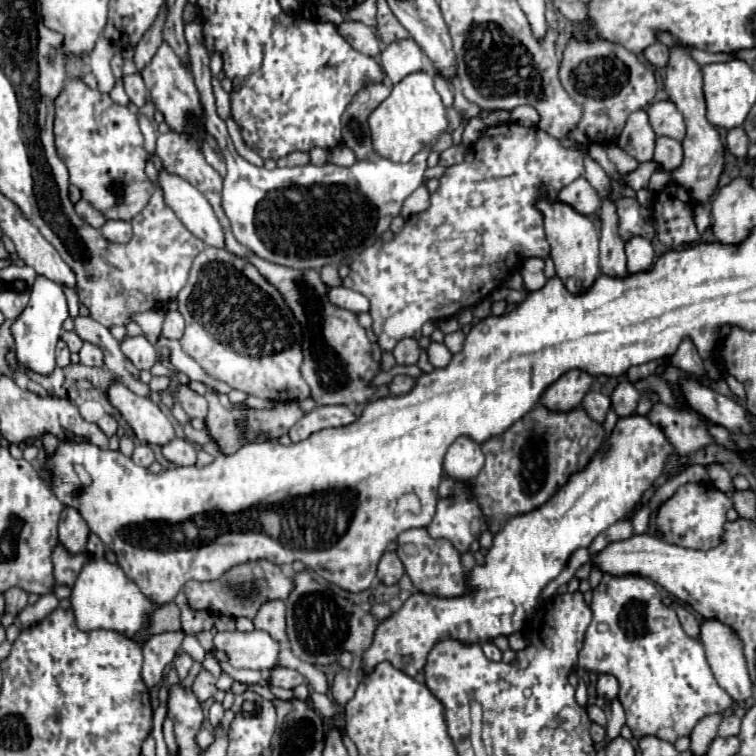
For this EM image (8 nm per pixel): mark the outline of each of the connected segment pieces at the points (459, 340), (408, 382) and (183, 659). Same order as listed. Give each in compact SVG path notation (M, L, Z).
M461 329L455 331L455 333L449 333L449 335L445 335L445 347L447 347L451 353L459 353L461 347L463 347L463 339L465 339L465 335L463 335Z
M397 375L393 381L391 381L391 385L389 385L389 389L391 389L391 393L393 395L403 395L403 393L409 393L411 389L413 389L413 385L415 385L415 377L407 377L407 375Z
M177 651L173 665L175 665L177 673L179 673L179 679L185 679L185 677L187 677L187 673L189 673L189 667L193 665L193 659L191 659L185 651Z

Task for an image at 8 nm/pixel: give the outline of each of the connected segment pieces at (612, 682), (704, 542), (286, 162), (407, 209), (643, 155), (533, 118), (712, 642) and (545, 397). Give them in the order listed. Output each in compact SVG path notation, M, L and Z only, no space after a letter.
M607 673L599 675L599 681L597 681L597 695L611 701L611 699L617 697L617 693L619 693L619 683L617 683L617 679L615 679L613 675L607 675Z
M685 483L671 499L667 499L655 515L655 527L667 543L685 545L691 549L713 549L721 543L723 527L727 523L725 513L733 507L731 499L715 489L711 483Z
M295 151L281 159L281 167L297 167L297 165L309 165L309 153Z
M427 183L419 185L403 203L403 211L401 211L401 217L411 217L411 215L417 215L421 211L425 211L429 207L429 191L427 191Z
M639 109L633 111L627 117L627 123L617 137L615 145L623 151L627 151L631 157L635 157L639 163L653 159L653 147L655 147L657 135L651 129L651 123L647 119L647 111Z
M523 105L523 107L517 107L511 111L511 119L521 123L521 125L527 125L527 127L535 127L537 121L539 121L539 113L529 107L529 105Z
M703 619L703 623L701 623L701 643L705 647L705 655L707 655L707 661L711 665L711 671L715 675L717 683L735 701L745 701L747 697L751 697L751 679L749 679L749 673L747 673L743 643L737 637L737 633L729 625L721 623L719 619Z
M579 369L567 371L553 385L549 385L549 389L545 389L539 403L545 405L547 409L565 413L569 409L575 409L581 403L581 399L585 397L585 393L591 389L593 383L595 377L587 375L585 371Z

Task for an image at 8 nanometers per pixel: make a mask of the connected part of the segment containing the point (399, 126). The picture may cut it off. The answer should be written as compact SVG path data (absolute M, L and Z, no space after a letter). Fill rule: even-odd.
M427 71L411 73L403 81L399 81L391 95L369 115L369 127L371 127L371 139L375 151L391 159L395 163L411 161L415 153L419 153L423 147L431 145L445 129L447 129L447 113L445 105L441 101L441 95L435 91L433 75Z

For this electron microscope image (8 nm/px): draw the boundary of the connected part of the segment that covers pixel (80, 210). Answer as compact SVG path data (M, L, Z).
M79 199L77 203L75 203L75 211L77 211L77 215L85 221L85 223L89 223L91 227L101 227L103 223L105 223L105 217L95 209L95 207L91 207L87 201L83 201L83 199Z

